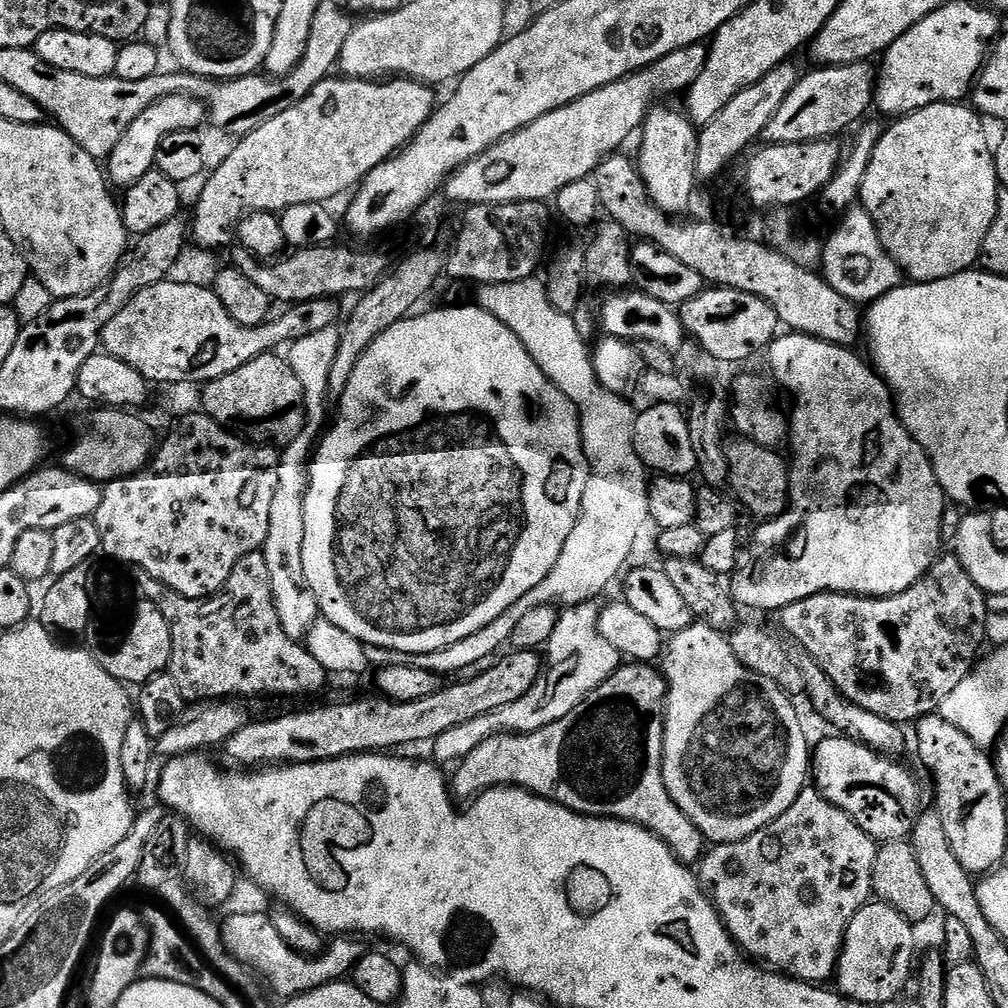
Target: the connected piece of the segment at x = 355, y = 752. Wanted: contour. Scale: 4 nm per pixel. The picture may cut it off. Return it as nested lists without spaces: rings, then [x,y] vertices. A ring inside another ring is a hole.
[[[516,650],[513,651],[513,656],[508,656],[505,660],[497,662],[493,668],[488,669],[482,673],[481,676],[472,676],[469,680],[464,680],[461,684],[452,684],[449,686],[442,686],[439,691],[434,694],[430,694],[430,698],[422,698],[421,700],[415,700],[414,702],[402,702],[401,704],[395,703],[383,698],[375,698],[376,700],[352,700],[349,704],[328,704],[325,708],[310,708],[306,712],[290,712],[286,716],[278,716],[274,720],[262,720],[258,724],[252,724],[252,722],[245,723],[242,730],[238,730],[238,734],[234,734],[230,739],[225,740],[222,745],[222,751],[224,756],[229,760],[229,765],[235,766],[240,770],[256,770],[261,766],[287,766],[289,764],[317,764],[323,760],[337,760],[343,756],[359,756],[361,754],[380,754],[385,750],[404,750],[407,744],[424,744],[427,742],[434,742],[442,734],[446,734],[446,730],[454,730],[458,726],[462,726],[466,722],[470,722],[474,718],[482,718],[486,714],[491,712],[497,712],[502,710],[506,706],[510,706],[514,702],[518,702],[522,699],[527,692],[533,691],[537,686],[536,683],[542,680],[542,670],[540,674],[540,655],[541,653],[536,650]]]

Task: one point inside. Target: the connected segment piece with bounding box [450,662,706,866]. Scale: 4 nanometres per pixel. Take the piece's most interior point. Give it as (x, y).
(604, 758)

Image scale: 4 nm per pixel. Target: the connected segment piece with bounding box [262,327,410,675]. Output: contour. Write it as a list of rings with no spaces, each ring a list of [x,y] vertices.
[[[335,327],[320,330],[318,334],[312,334],[301,340],[291,341],[290,347],[286,352],[288,364],[294,370],[294,374],[298,374],[298,382],[302,382],[304,387],[304,411],[306,413],[306,423],[304,429],[298,434],[298,438],[294,438],[288,444],[283,445],[280,452],[280,465],[278,466],[278,490],[274,494],[274,503],[270,506],[270,530],[266,534],[266,542],[262,549],[266,558],[266,566],[270,569],[270,586],[274,586],[274,606],[278,606],[278,618],[282,622],[282,626],[286,630],[286,634],[290,634],[292,640],[303,641],[304,635],[308,631],[308,640],[306,639],[306,647],[308,652],[322,663],[324,669],[329,674],[360,674],[368,666],[368,661],[374,665],[374,668],[381,668],[386,665],[404,665],[408,664],[410,658],[404,652],[390,651],[389,648],[374,647],[372,645],[363,645],[360,640],[354,638],[347,632],[339,630],[338,626],[334,626],[328,620],[318,619],[318,609],[316,607],[316,599],[304,579],[306,578],[306,570],[302,566],[302,542],[306,538],[306,518],[304,517],[304,495],[308,493],[308,481],[310,479],[310,461],[314,456],[314,449],[317,447],[318,441],[321,439],[322,433],[325,431],[326,423],[324,424],[324,404],[328,400],[328,379],[330,378],[330,366],[334,366],[334,356],[338,354],[338,346],[340,345],[340,332]]]

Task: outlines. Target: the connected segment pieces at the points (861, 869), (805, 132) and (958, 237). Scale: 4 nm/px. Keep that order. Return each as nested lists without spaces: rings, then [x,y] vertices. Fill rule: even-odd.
[[[805,786],[798,794],[794,806],[790,806],[790,810],[786,810],[786,814],[779,816],[767,828],[750,834],[745,840],[735,840],[729,844],[717,844],[709,847],[706,855],[699,861],[698,879],[705,893],[715,904],[716,911],[720,913],[720,919],[724,921],[729,936],[753,961],[763,962],[769,969],[790,976],[794,980],[802,980],[805,984],[820,986],[835,977],[836,963],[840,961],[840,951],[844,945],[844,935],[854,914],[858,914],[858,910],[862,910],[862,906],[873,899],[872,871],[877,847],[877,841],[873,840],[870,834],[866,834],[866,830],[862,830],[862,826],[858,826],[858,822],[854,822],[854,818],[850,818],[850,814],[838,810],[838,806],[830,803],[815,786]]]
[[[871,63],[863,64],[839,64],[834,68],[820,66],[815,69],[817,72],[804,72],[800,80],[786,94],[786,102],[778,106],[778,114],[770,118],[770,122],[764,128],[763,139],[768,144],[801,144],[811,140],[827,140],[839,137],[839,132],[844,132],[848,127],[859,125],[865,119],[864,116],[874,104],[874,93],[876,90],[877,73]]]
[[[967,103],[931,104],[922,110],[910,113],[909,116],[893,119],[889,123],[892,125],[889,128],[885,127],[880,133],[880,141],[878,146],[874,146],[874,154],[870,158],[870,166],[866,170],[866,178],[862,178],[859,203],[868,211],[870,218],[876,224],[882,246],[892,255],[892,261],[898,265],[901,273],[909,281],[929,284],[935,280],[950,278],[954,274],[967,272],[977,267],[980,251],[986,242],[986,234],[990,234],[990,226],[996,217],[998,198],[1002,191],[1002,185],[996,176],[994,148],[991,143],[988,145],[988,136],[984,133],[983,122],[985,123],[981,113],[973,110]]]

